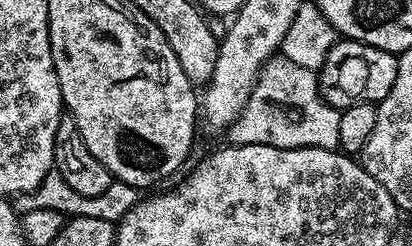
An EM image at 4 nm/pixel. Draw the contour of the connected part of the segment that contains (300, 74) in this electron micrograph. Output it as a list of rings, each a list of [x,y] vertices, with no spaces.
[[[276,54],[267,60],[259,71],[258,80],[241,114],[225,130],[230,145],[265,145],[277,149],[319,148],[334,151],[339,148],[338,127],[341,110],[333,107],[319,93],[318,73],[309,67],[300,66],[292,59]]]

